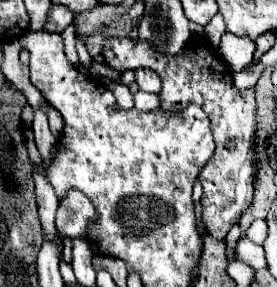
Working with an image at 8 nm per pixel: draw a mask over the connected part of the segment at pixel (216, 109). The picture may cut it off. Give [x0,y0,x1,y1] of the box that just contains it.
[102,34,258,238]

